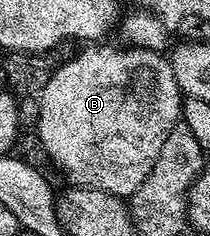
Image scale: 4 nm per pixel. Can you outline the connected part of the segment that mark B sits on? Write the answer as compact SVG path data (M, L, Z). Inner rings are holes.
M95 42L84 50L80 56L75 56L72 60L67 60L59 69L52 71L47 77L46 84L41 89L43 97L39 100L39 140L43 143L43 148L47 151L47 156L67 175L67 184L78 186L80 188L96 188L105 190L109 194L120 198L130 198L145 182L149 170L153 170L153 162L157 162L157 154L161 154L161 146L165 146L165 138L181 120L181 85L176 69L171 69L171 64L166 60L162 51L155 51L149 48L138 48L132 46L122 46L123 48L114 48L106 42Z

